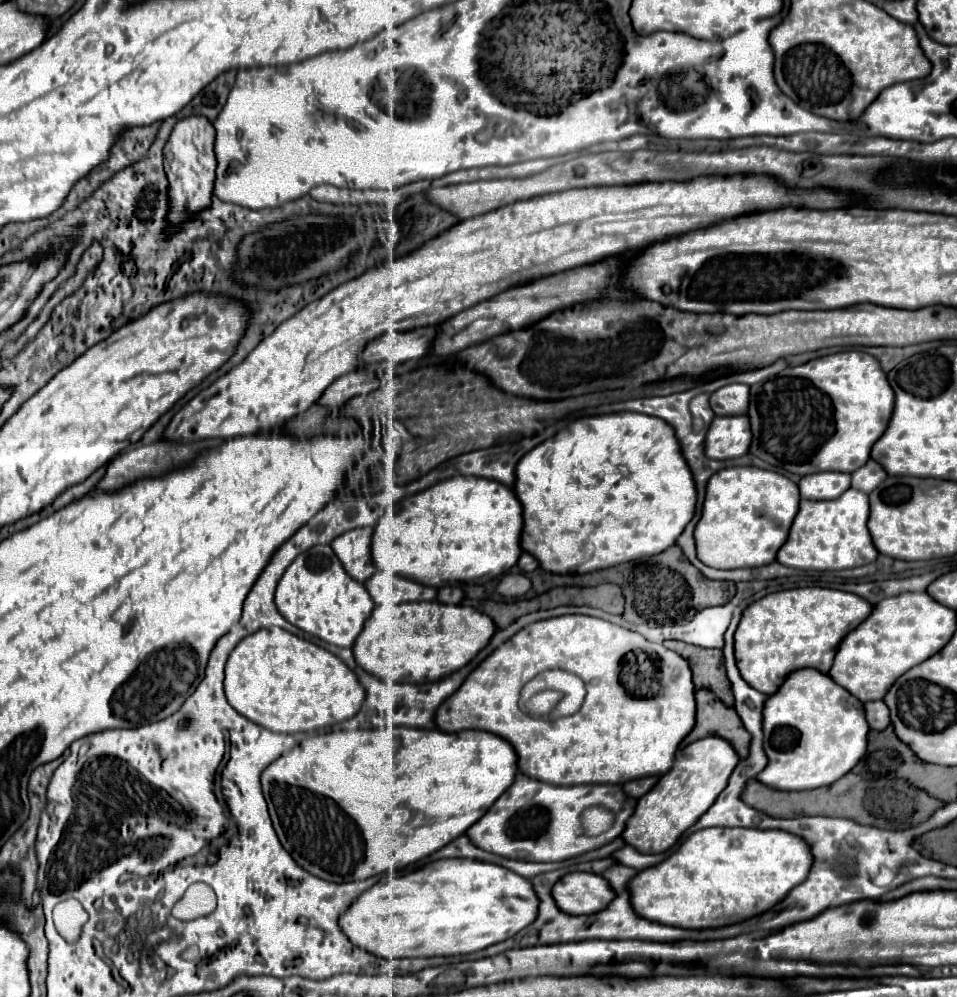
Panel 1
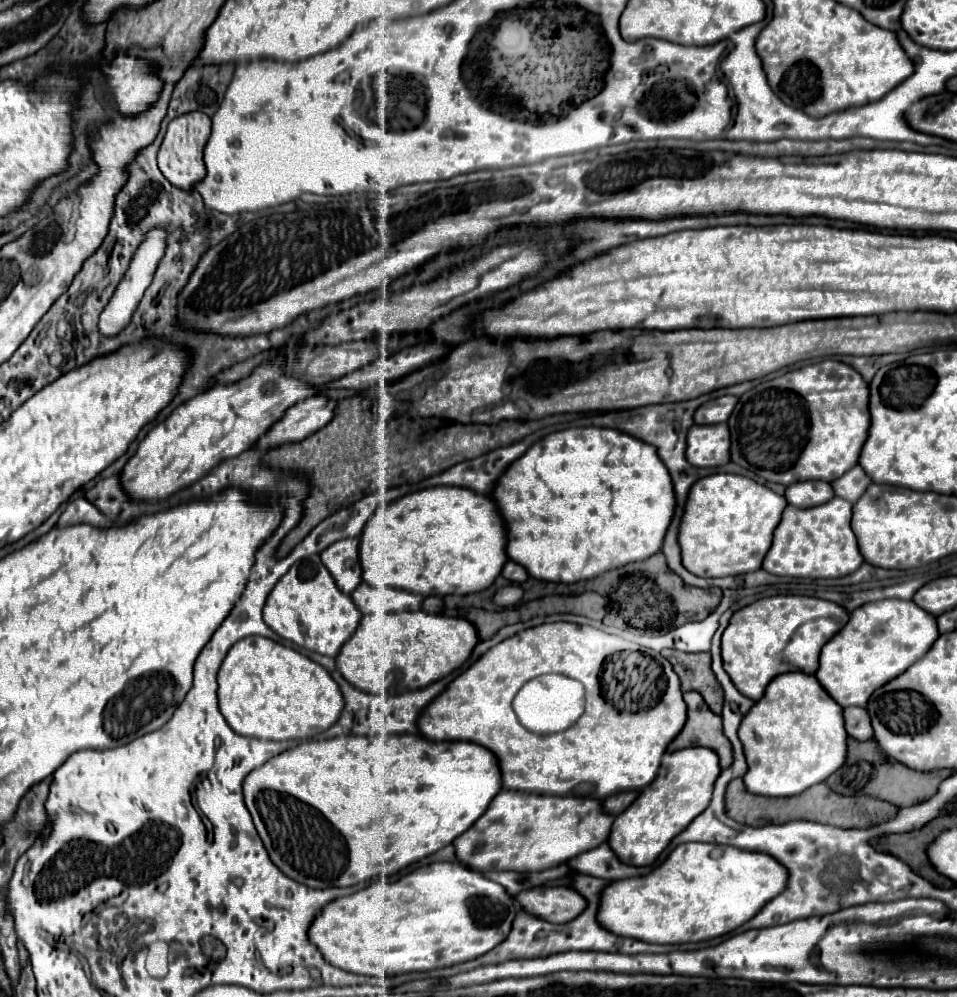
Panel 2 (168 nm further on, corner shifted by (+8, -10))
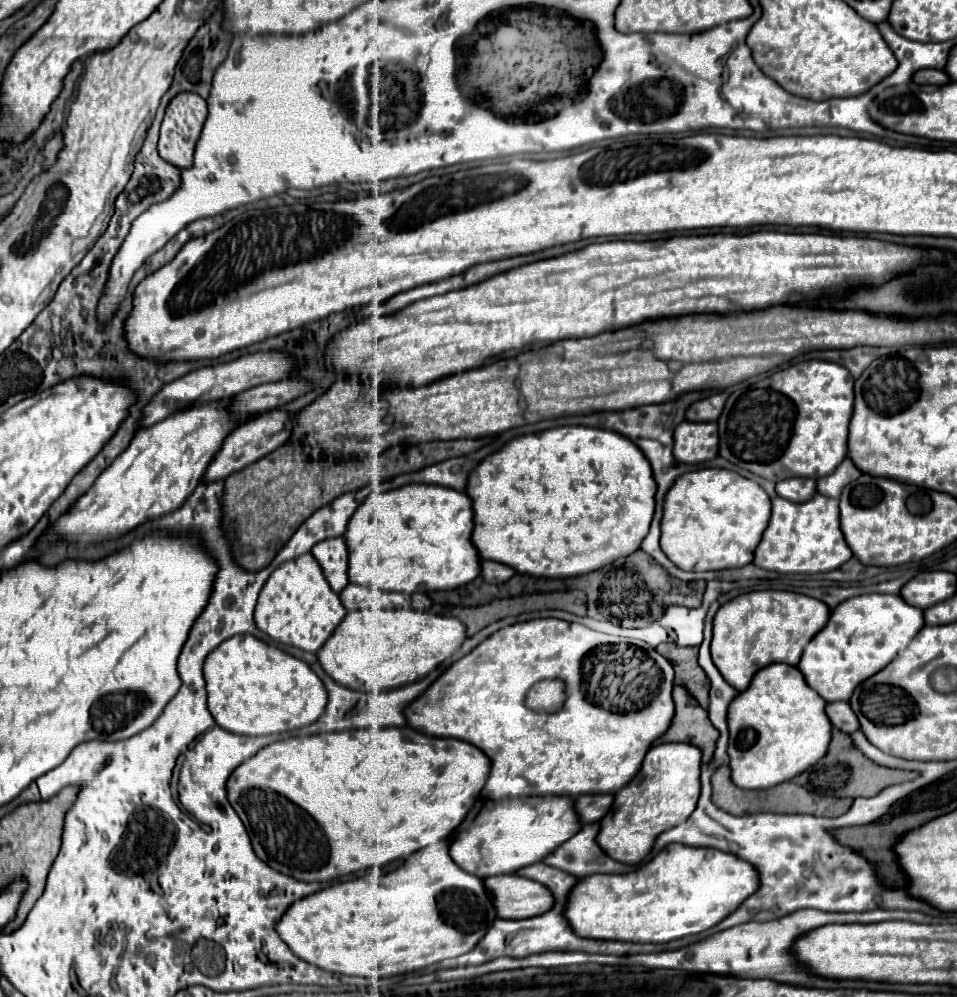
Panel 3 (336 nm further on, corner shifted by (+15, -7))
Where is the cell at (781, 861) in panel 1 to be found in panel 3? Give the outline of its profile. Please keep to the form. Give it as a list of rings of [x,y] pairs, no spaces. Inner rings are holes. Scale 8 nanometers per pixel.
[[[671,843],[641,869],[621,875],[591,875],[579,879],[569,893],[563,917],[579,937],[627,943],[667,943],[655,939],[679,939],[717,925],[757,887],[759,877],[747,861],[715,849]]]

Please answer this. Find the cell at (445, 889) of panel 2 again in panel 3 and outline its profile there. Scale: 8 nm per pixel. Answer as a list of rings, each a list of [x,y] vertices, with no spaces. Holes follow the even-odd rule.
[[[443,839],[409,855],[405,865],[381,875],[377,881],[371,881],[371,877],[359,877],[335,883],[295,901],[281,915],[275,931],[299,959],[319,969],[377,981],[381,977],[419,971],[443,959],[467,953],[485,935],[489,925],[493,925],[495,917],[497,915],[483,881],[455,865],[449,857],[449,839]]]

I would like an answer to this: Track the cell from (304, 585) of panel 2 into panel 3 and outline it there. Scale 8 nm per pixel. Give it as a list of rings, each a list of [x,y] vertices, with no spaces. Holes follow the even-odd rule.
[[[311,553],[281,563],[265,581],[255,607],[255,623],[273,641],[315,653],[345,617],[339,595],[331,591]]]

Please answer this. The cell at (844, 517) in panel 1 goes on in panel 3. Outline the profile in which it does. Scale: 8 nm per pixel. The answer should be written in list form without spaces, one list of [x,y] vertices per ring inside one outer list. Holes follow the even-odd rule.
[[[815,495],[805,503],[793,503],[783,497],[771,499],[773,513],[763,533],[761,543],[755,549],[753,563],[767,571],[777,573],[821,573],[843,565],[853,557],[849,545],[845,545],[839,529],[839,501]]]

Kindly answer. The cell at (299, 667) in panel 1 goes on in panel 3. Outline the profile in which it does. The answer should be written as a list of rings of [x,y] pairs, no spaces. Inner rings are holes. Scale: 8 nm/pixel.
[[[233,635],[213,649],[203,665],[207,707],[215,723],[239,735],[271,735],[317,721],[325,711],[327,691],[301,659],[267,645],[253,635]]]

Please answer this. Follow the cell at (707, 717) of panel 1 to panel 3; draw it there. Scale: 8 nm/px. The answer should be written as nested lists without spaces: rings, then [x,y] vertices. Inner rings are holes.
[[[681,685],[673,687],[673,701],[675,701],[675,717],[669,729],[655,743],[669,743],[669,741],[695,743],[703,753],[703,763],[709,763],[715,751],[717,729],[709,725],[707,711],[701,709],[699,703],[691,697],[691,693]]]

